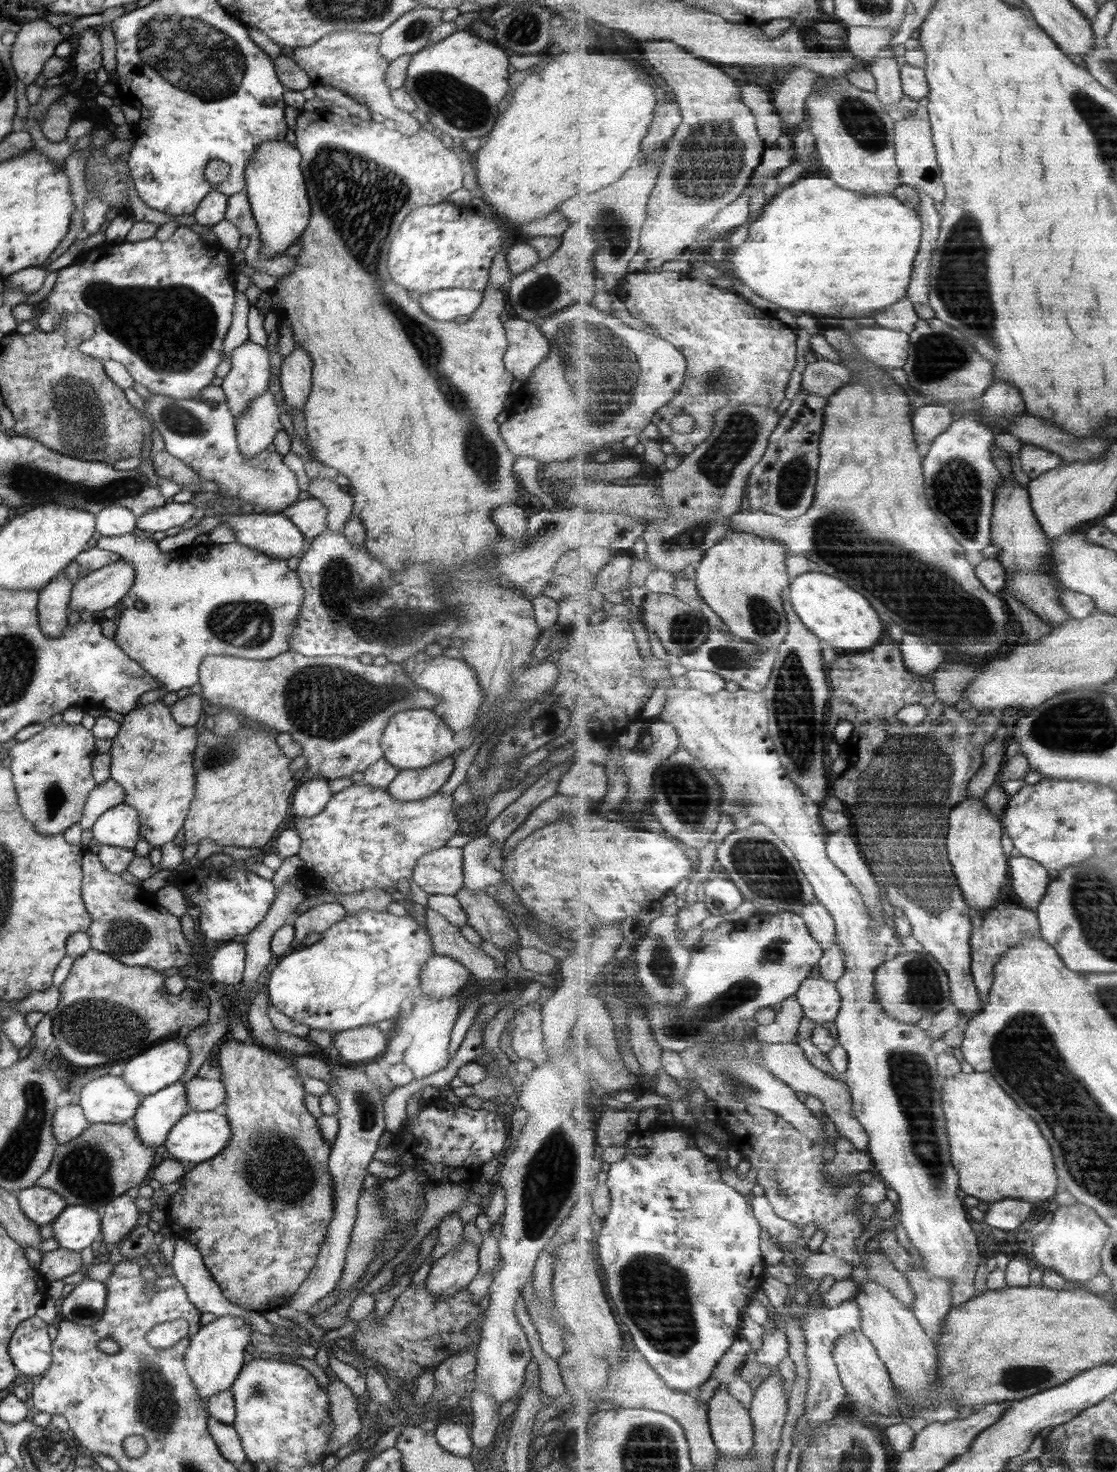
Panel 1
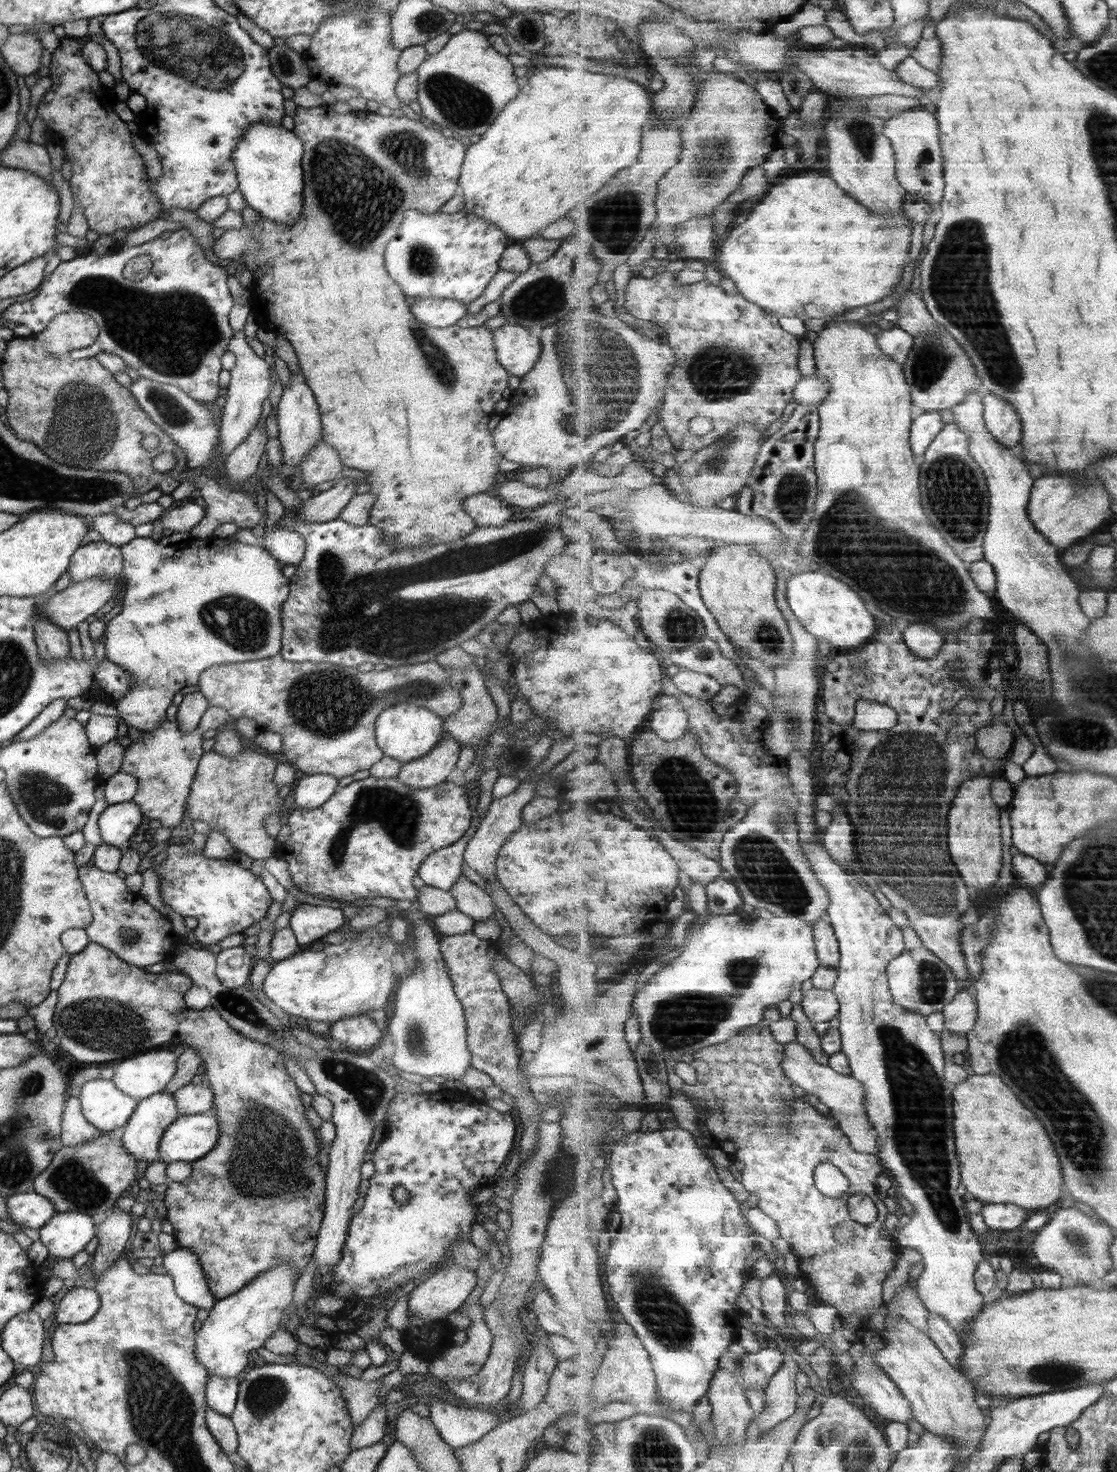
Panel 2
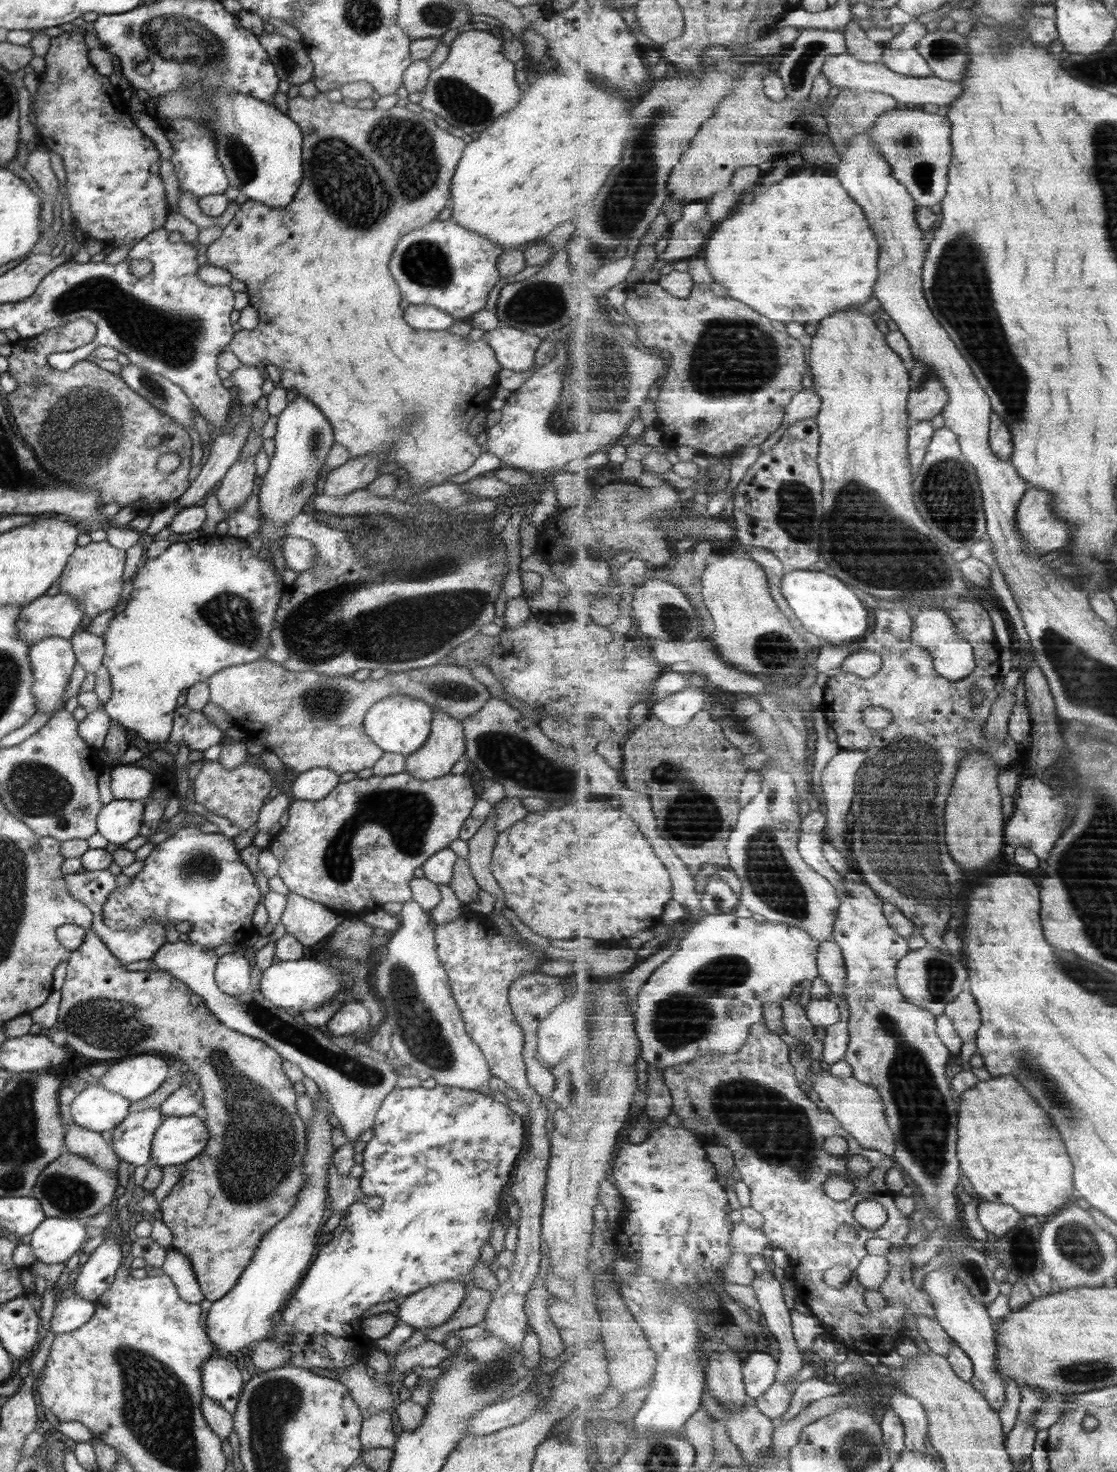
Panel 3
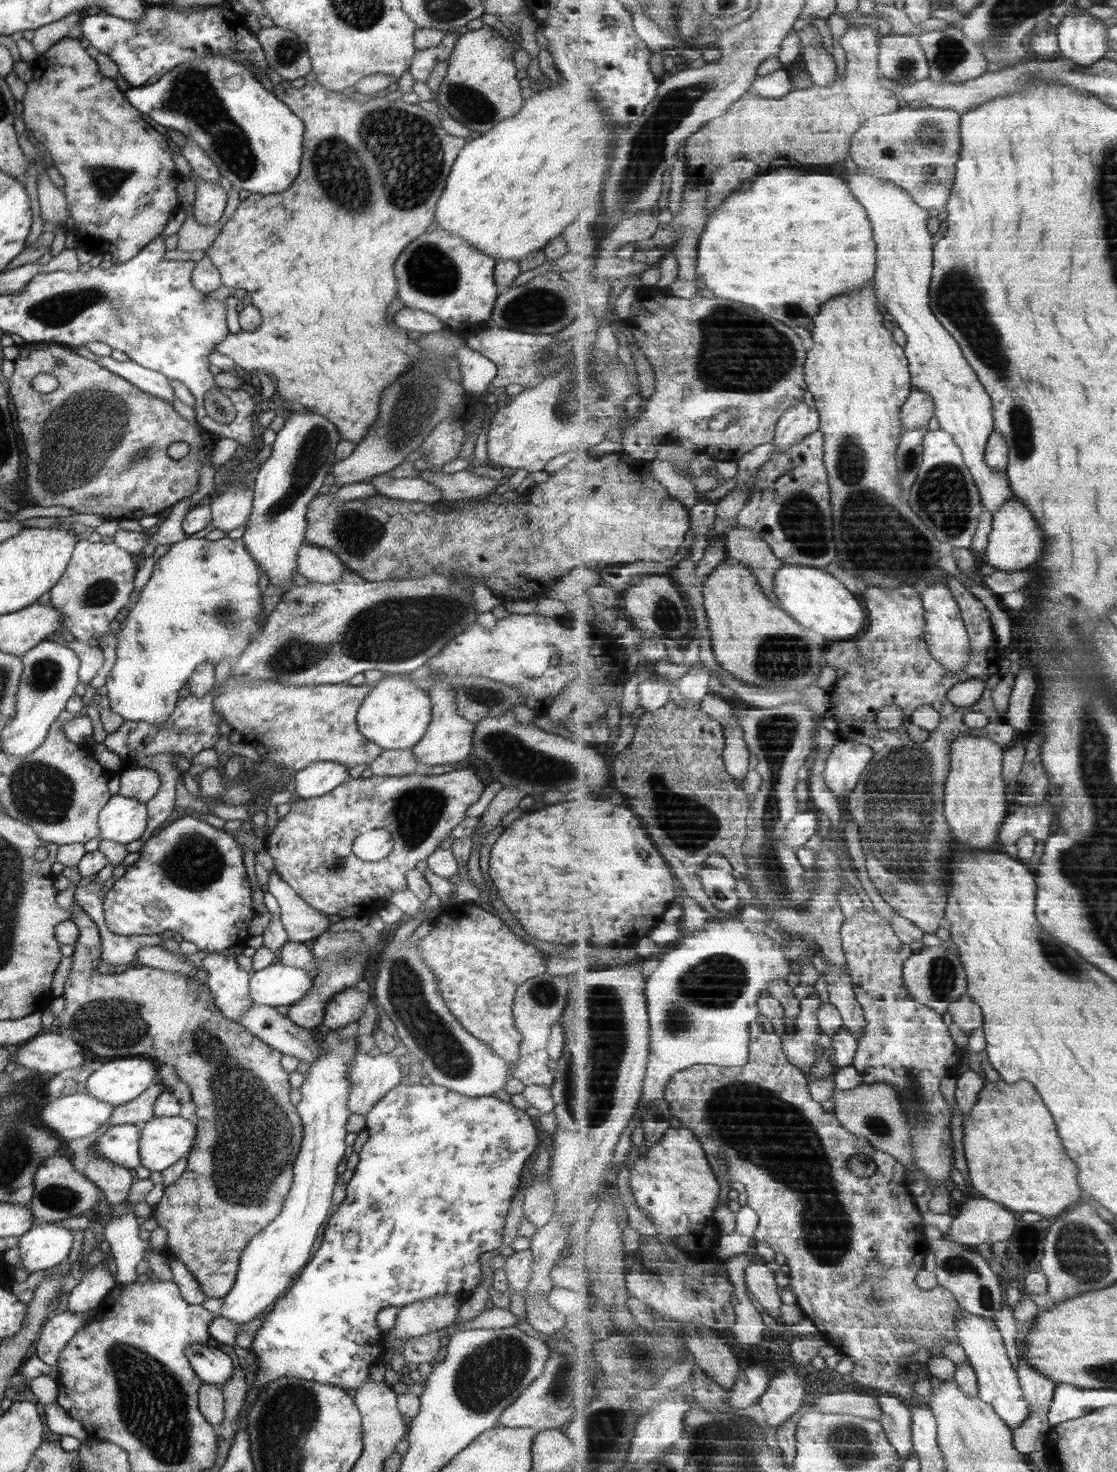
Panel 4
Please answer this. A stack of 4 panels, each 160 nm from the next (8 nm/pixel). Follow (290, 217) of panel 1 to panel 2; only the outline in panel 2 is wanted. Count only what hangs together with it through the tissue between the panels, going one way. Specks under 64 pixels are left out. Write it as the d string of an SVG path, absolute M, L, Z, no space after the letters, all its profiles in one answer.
M263 123L248 124L231 151L231 160L237 179L237 189L243 195L246 206L254 210L260 217L272 220L289 227L301 212L303 181L301 180L302 142L292 131L281 125Z

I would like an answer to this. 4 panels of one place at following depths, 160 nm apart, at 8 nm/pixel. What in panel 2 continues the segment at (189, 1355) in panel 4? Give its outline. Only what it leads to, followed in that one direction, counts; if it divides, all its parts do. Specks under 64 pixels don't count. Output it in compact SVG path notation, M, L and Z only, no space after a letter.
M208 1376L204 1388L204 1400L209 1410L231 1416L236 1404L239 1378L221 1378L221 1376Z

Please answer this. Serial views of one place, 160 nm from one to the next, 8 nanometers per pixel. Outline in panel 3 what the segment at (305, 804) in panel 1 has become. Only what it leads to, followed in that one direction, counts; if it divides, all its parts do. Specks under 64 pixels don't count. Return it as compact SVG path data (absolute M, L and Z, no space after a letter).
M310 768L293 780L291 792L296 800L321 800L336 787L338 778L339 775L328 768Z

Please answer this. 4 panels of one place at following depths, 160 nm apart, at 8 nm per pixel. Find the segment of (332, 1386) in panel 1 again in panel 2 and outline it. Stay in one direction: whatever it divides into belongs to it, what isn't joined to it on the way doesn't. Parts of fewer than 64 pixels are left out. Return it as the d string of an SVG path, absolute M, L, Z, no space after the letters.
M315 1358L310 1363L311 1368L319 1370L323 1376L330 1379L341 1390L341 1398L345 1402L347 1414L354 1422L354 1426L366 1419L369 1414L379 1404L380 1399L377 1397L377 1391L381 1387L380 1380L358 1380L357 1378L349 1378L340 1374L338 1369L332 1365L322 1364Z

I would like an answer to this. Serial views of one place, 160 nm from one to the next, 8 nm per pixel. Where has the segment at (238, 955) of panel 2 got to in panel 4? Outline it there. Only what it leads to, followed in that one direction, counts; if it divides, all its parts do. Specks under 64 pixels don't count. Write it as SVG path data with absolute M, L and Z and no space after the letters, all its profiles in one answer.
M208 953L200 963L208 973L205 983L213 996L214 1005L230 1021L238 1020L252 1005L248 993L248 980L252 973L237 967L235 959Z

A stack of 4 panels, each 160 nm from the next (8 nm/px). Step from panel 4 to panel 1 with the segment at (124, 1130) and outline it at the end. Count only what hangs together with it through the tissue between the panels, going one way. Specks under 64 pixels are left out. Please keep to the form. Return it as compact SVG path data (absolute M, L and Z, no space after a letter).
M178 1080L155 1094L142 1096L130 1121L141 1144L161 1146L169 1129L189 1111L187 1105L184 1083Z

